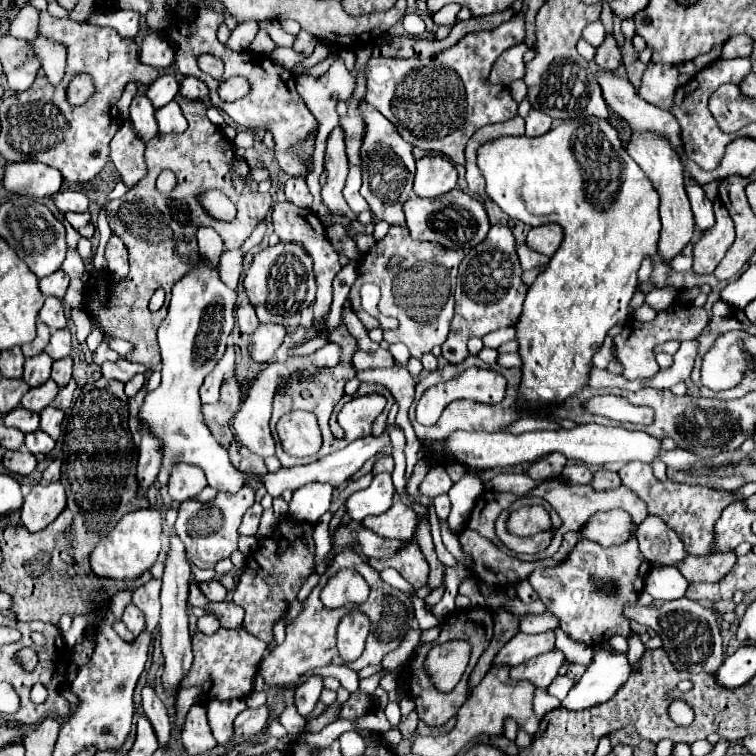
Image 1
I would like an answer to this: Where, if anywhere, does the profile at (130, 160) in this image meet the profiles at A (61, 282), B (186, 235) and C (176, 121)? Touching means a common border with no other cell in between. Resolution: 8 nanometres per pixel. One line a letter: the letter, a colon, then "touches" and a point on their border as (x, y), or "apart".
A: apart
B: touches (145, 165)
C: apart

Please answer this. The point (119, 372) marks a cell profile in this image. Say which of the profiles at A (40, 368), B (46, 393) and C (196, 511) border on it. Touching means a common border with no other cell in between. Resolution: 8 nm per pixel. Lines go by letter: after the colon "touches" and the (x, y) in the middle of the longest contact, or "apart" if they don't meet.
A: apart
B: apart
C: apart

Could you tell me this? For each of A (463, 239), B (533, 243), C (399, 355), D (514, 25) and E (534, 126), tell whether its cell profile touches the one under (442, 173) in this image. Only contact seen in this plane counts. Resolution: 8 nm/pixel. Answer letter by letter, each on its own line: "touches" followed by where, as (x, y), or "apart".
A: touches (435, 196)
B: apart
C: apart
D: touches (443, 155)
E: apart

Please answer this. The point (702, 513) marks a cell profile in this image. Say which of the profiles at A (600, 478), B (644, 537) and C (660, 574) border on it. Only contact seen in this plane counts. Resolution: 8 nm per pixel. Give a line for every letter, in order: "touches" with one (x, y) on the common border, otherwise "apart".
A: touches (619, 478)
B: touches (671, 529)
C: apart

